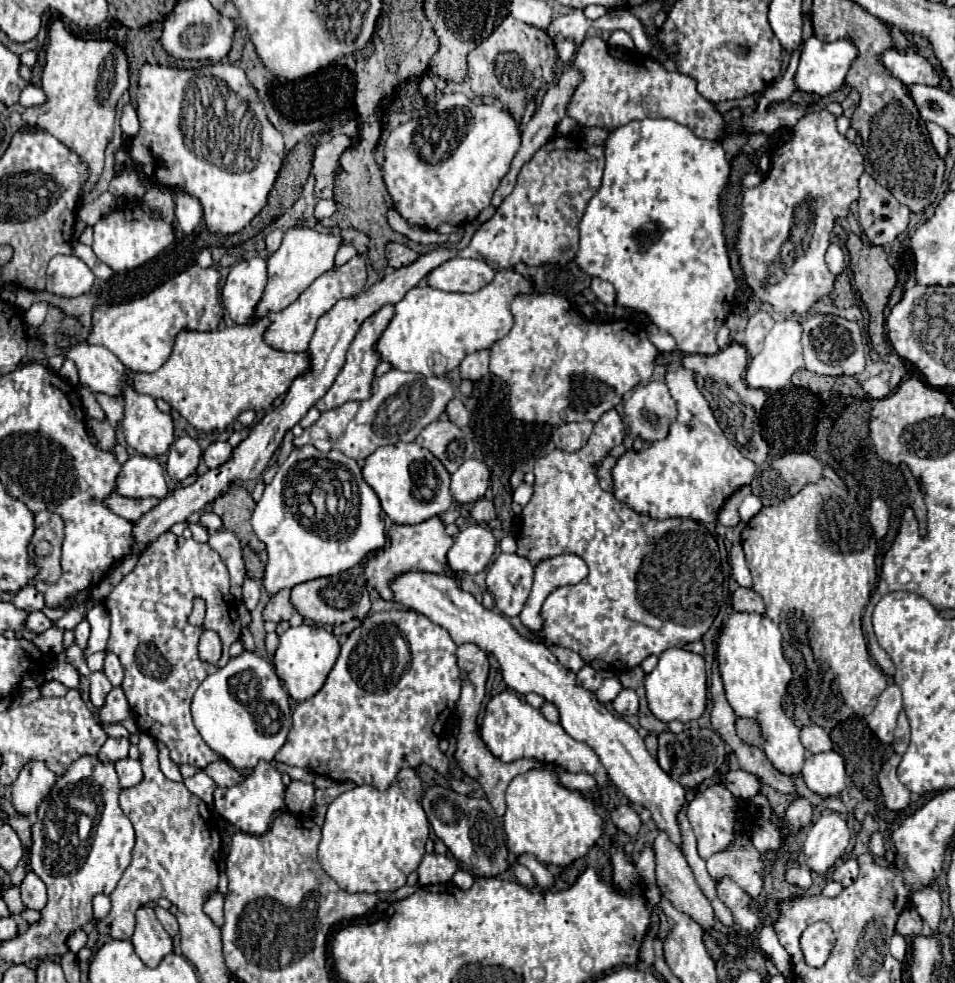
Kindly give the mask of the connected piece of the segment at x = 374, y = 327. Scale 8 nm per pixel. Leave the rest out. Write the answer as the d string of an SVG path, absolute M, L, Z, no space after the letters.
M386 304L386 306L382 306L378 312L374 312L370 318L366 318L366 320L362 322L358 334L354 336L354 340L352 340L352 344L350 344L350 348L348 348L344 368L340 370L340 374L338 374L338 378L334 380L332 388L316 402L316 408L318 408L320 412L338 408L338 406L342 406L342 404L348 402L348 400L366 400L366 398L370 398L370 384L372 384L372 380L374 380L374 368L380 364L380 358L378 358L378 354L374 352L374 344L376 344L378 336L382 334L382 330L386 328L386 324L390 322L392 316L394 316L394 306L392 306L392 304Z

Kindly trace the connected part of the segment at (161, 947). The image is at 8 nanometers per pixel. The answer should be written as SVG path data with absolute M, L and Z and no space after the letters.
M142 906L136 912L136 930L132 936L132 944L136 954L146 966L158 966L158 962L172 952L172 938L162 928L156 918L154 908Z

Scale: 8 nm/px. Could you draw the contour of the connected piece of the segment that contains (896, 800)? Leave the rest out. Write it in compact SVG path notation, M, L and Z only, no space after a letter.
M894 754L880 770L878 774L878 782L880 782L880 788L882 788L882 794L886 798L886 806L890 810L904 810L910 802L910 790L898 780L896 776L896 768L900 764L902 756L900 754Z

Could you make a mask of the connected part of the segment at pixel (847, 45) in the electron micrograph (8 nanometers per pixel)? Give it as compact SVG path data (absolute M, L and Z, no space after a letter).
M816 36L808 38L806 48L800 56L798 72L796 72L798 90L804 90L808 94L818 94L818 96L828 96L828 94L836 92L844 84L844 78L846 78L852 62L856 60L856 56L858 56L858 48L854 48L852 40L842 38L842 40L834 40L834 42L826 44L826 42L820 42Z

